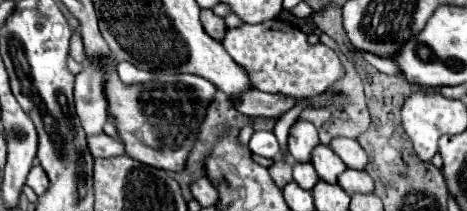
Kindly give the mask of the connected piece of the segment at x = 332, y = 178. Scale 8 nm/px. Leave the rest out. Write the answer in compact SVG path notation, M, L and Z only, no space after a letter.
M318 144L312 152L312 166L316 168L318 176L330 184L336 184L338 176L346 170L346 164L324 144Z

